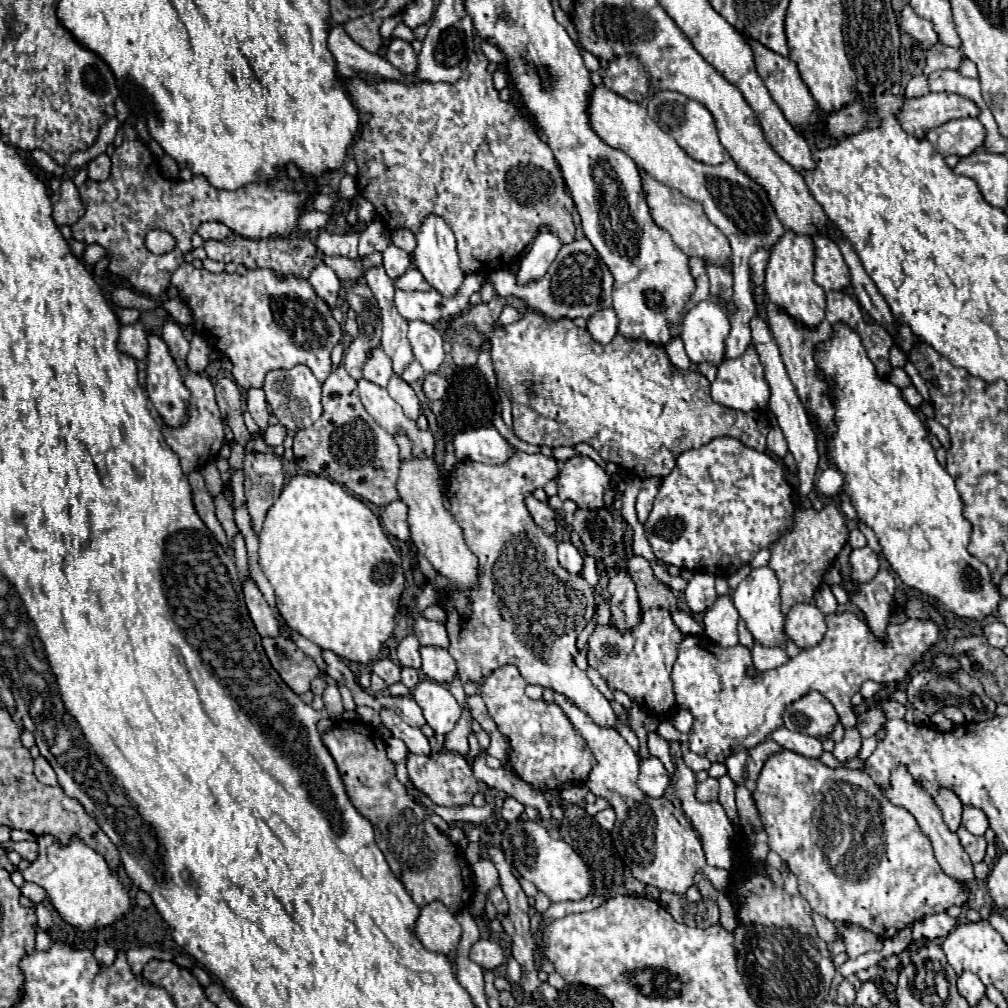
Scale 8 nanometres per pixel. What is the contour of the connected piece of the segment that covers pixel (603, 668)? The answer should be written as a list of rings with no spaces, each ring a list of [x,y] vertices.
[[[654,606],[642,610],[640,622],[628,630],[628,634],[620,634],[612,622],[606,626],[596,624],[592,636],[588,638],[588,664],[598,670],[612,690],[626,692],[652,716],[662,718],[662,714],[666,714],[666,718],[670,718],[676,708],[670,674],[672,662],[676,662],[676,650],[680,650],[680,638],[684,638],[684,634],[674,626],[670,612]]]

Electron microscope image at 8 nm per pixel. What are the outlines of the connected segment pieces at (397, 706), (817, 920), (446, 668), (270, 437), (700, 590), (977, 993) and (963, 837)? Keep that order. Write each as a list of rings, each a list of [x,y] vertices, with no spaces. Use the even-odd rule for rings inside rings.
[[[402,696],[402,698],[388,698],[388,702],[382,702],[382,707],[394,710],[412,728],[420,728],[426,722],[424,716],[422,716],[420,706],[412,698],[406,698],[406,696]]]
[[[816,912],[812,914],[812,918],[814,918],[814,926],[816,926],[816,930],[818,930],[818,936],[820,936],[824,942],[832,944],[832,942],[836,942],[836,940],[840,938],[838,930],[834,928],[834,924],[832,924],[828,918],[824,918],[824,916],[816,914]]]
[[[424,646],[420,650],[420,656],[422,656],[422,672],[430,680],[436,680],[438,684],[448,684],[454,680],[458,666],[456,666],[456,660],[448,654],[448,650]]]
[[[276,424],[276,426],[268,426],[268,430],[264,432],[264,442],[270,444],[270,446],[280,446],[282,440],[286,438],[286,428],[282,424]]]
[[[696,572],[684,590],[684,598],[686,598],[686,604],[692,612],[708,610],[712,606],[712,602],[716,602],[714,576],[704,574],[704,572]]]
[[[968,970],[958,976],[958,992],[968,1000],[970,1006],[976,1006],[976,1002],[984,996],[986,986],[980,982],[980,978]]]
[[[962,826],[958,828],[956,836],[960,838],[964,850],[968,852],[968,856],[970,856],[970,860],[972,860],[974,864],[984,860],[984,856],[986,856],[986,840],[984,840],[982,836],[974,836],[974,834],[970,834],[966,828],[962,828]]]

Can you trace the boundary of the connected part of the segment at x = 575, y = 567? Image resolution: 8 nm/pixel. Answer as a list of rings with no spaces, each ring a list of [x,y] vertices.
[[[564,540],[558,544],[558,560],[570,574],[582,572],[582,556],[570,540]]]

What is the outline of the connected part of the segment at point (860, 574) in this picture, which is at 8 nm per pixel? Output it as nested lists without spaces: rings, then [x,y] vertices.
[[[864,546],[864,548],[852,550],[850,566],[852,566],[852,578],[856,582],[870,582],[880,570],[880,560],[872,548]]]

